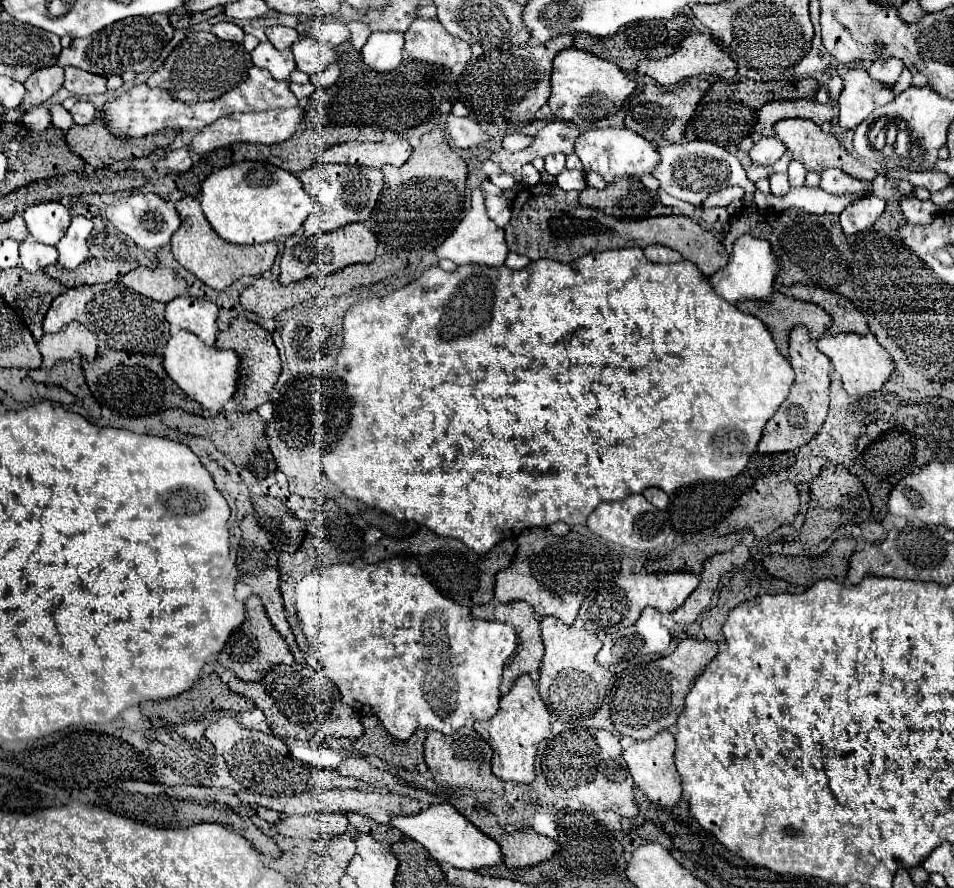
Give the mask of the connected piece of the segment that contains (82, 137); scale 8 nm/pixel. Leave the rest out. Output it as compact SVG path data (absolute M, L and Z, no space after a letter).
M95 118L89 126L71 126L65 134L67 146L85 160L87 166L103 168L105 164L139 158L147 152L147 138L141 140L119 140L105 128L101 118Z

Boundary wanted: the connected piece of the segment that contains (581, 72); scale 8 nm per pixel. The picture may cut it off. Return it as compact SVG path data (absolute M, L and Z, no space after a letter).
M567 48L561 50L553 60L551 96L547 104L557 118L589 130L593 122L615 114L635 86L637 82L625 76L613 62L577 48Z

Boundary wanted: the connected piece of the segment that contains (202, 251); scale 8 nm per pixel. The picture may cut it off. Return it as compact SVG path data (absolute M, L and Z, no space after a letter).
M183 198L175 204L179 216L183 216L181 226L173 232L171 238L171 252L175 256L175 260L189 270L191 274L195 274L203 284L215 288L215 290L223 290L229 284L233 284L235 278L241 276L261 276L263 272L267 272L277 256L277 244L275 242L267 242L254 245L237 245L229 244L225 240L221 240L209 226L209 222L205 220L201 208L199 208L199 200L197 198Z

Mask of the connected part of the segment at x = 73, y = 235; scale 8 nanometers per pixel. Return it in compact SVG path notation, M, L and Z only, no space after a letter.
M73 216L71 226L67 234L59 240L57 252L59 252L59 264L63 264L67 270L77 268L87 260L89 248L87 248L87 236L93 230L93 222L85 216Z

